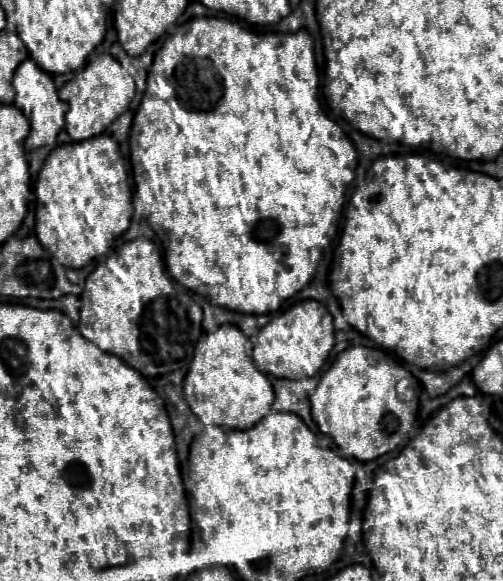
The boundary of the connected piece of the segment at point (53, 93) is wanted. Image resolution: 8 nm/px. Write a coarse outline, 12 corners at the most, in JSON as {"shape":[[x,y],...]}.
{"shape":[[33,60],[13,78],[15,106],[29,118],[29,146],[53,144],[67,106]]}

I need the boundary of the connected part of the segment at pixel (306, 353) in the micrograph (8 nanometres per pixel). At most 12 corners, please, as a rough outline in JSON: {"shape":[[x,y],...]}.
{"shape":[[325,304],[275,316],[253,346],[269,376],[313,376],[335,344]]}

